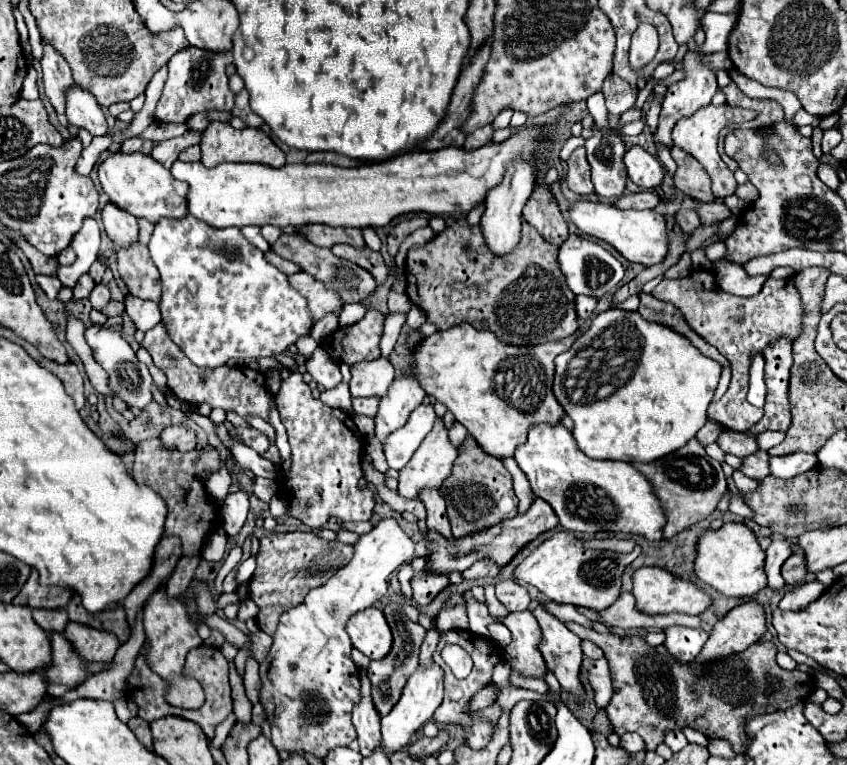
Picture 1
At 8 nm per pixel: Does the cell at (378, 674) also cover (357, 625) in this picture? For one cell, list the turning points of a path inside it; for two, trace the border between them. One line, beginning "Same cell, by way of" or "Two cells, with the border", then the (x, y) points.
Two cells, with the border (371, 661), (386, 658), (387, 654), (389, 654), (392, 648), (393, 633), (391, 627), (388, 625), (383, 610)

